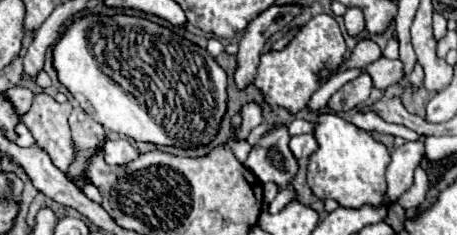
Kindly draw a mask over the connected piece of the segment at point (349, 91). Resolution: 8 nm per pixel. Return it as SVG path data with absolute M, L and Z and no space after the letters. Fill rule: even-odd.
M367 74L347 82L341 90L337 90L329 102L327 102L327 108L329 112L349 112L353 108L357 108L359 104L363 104L367 98L369 98L369 92L371 92L373 84L371 84L371 78Z

